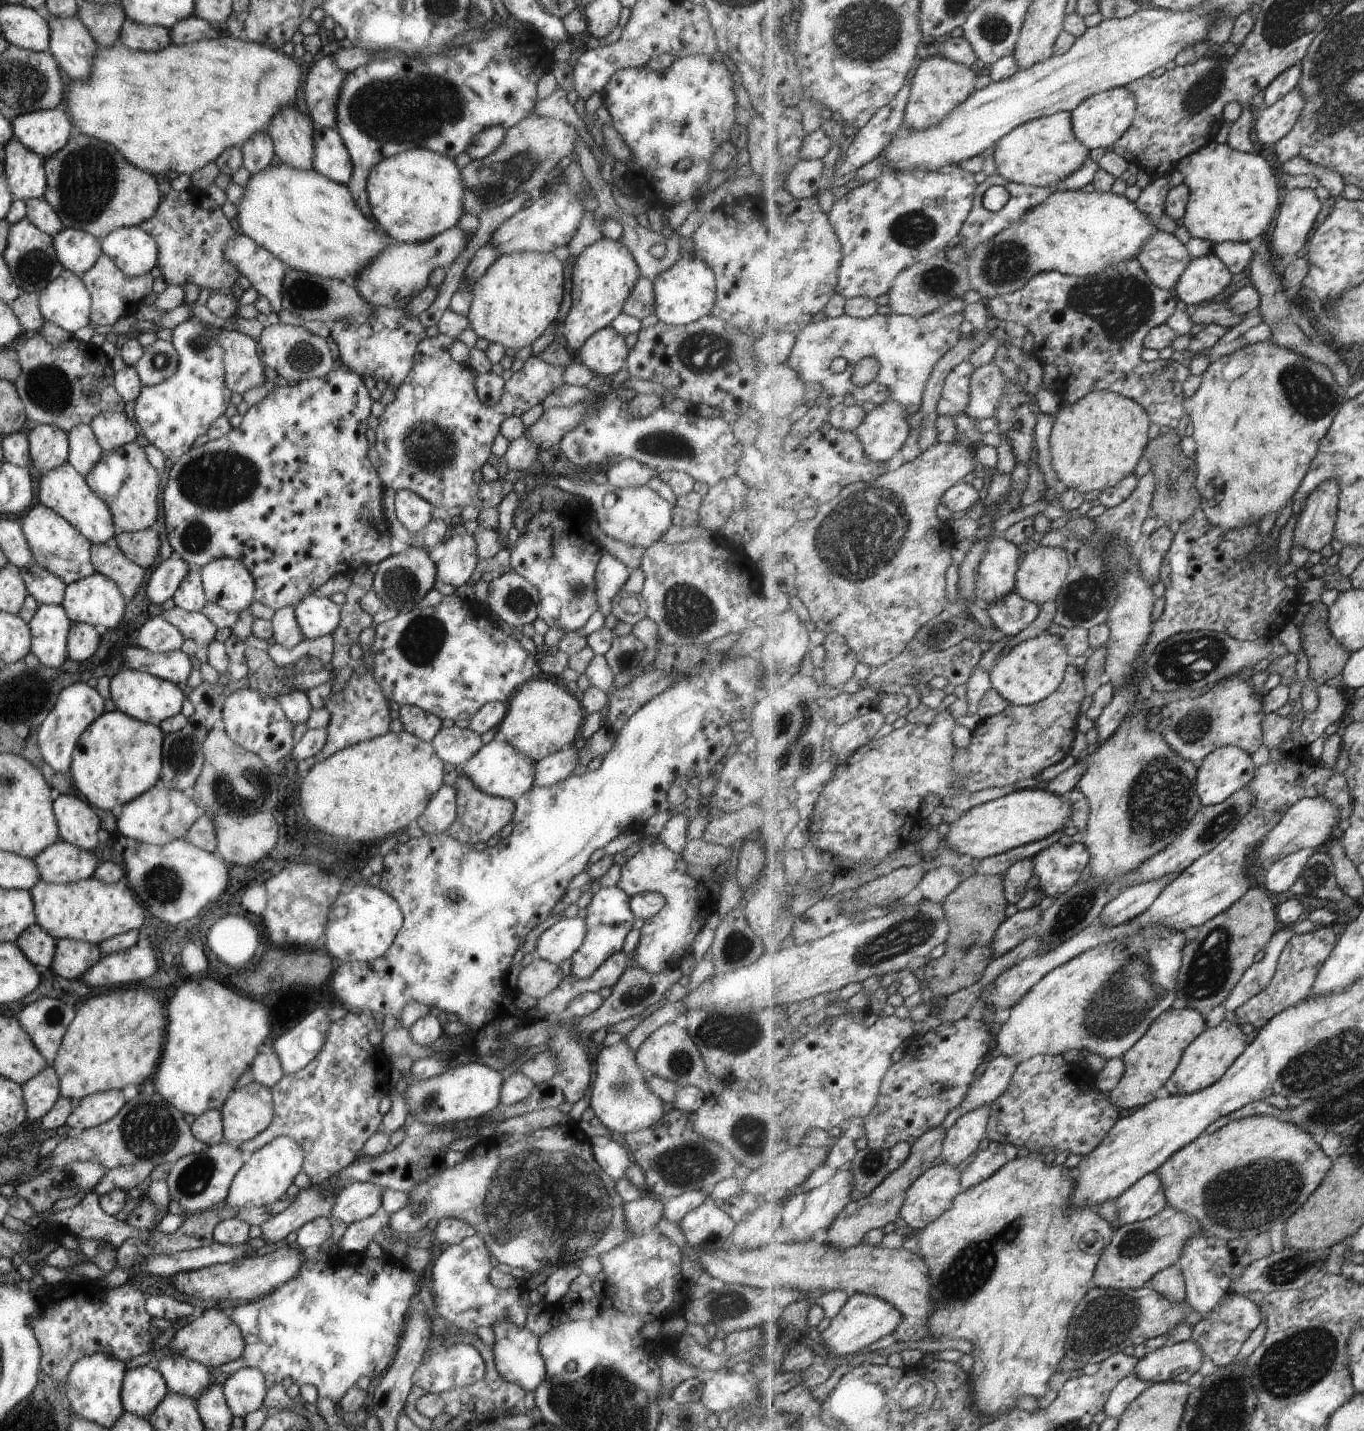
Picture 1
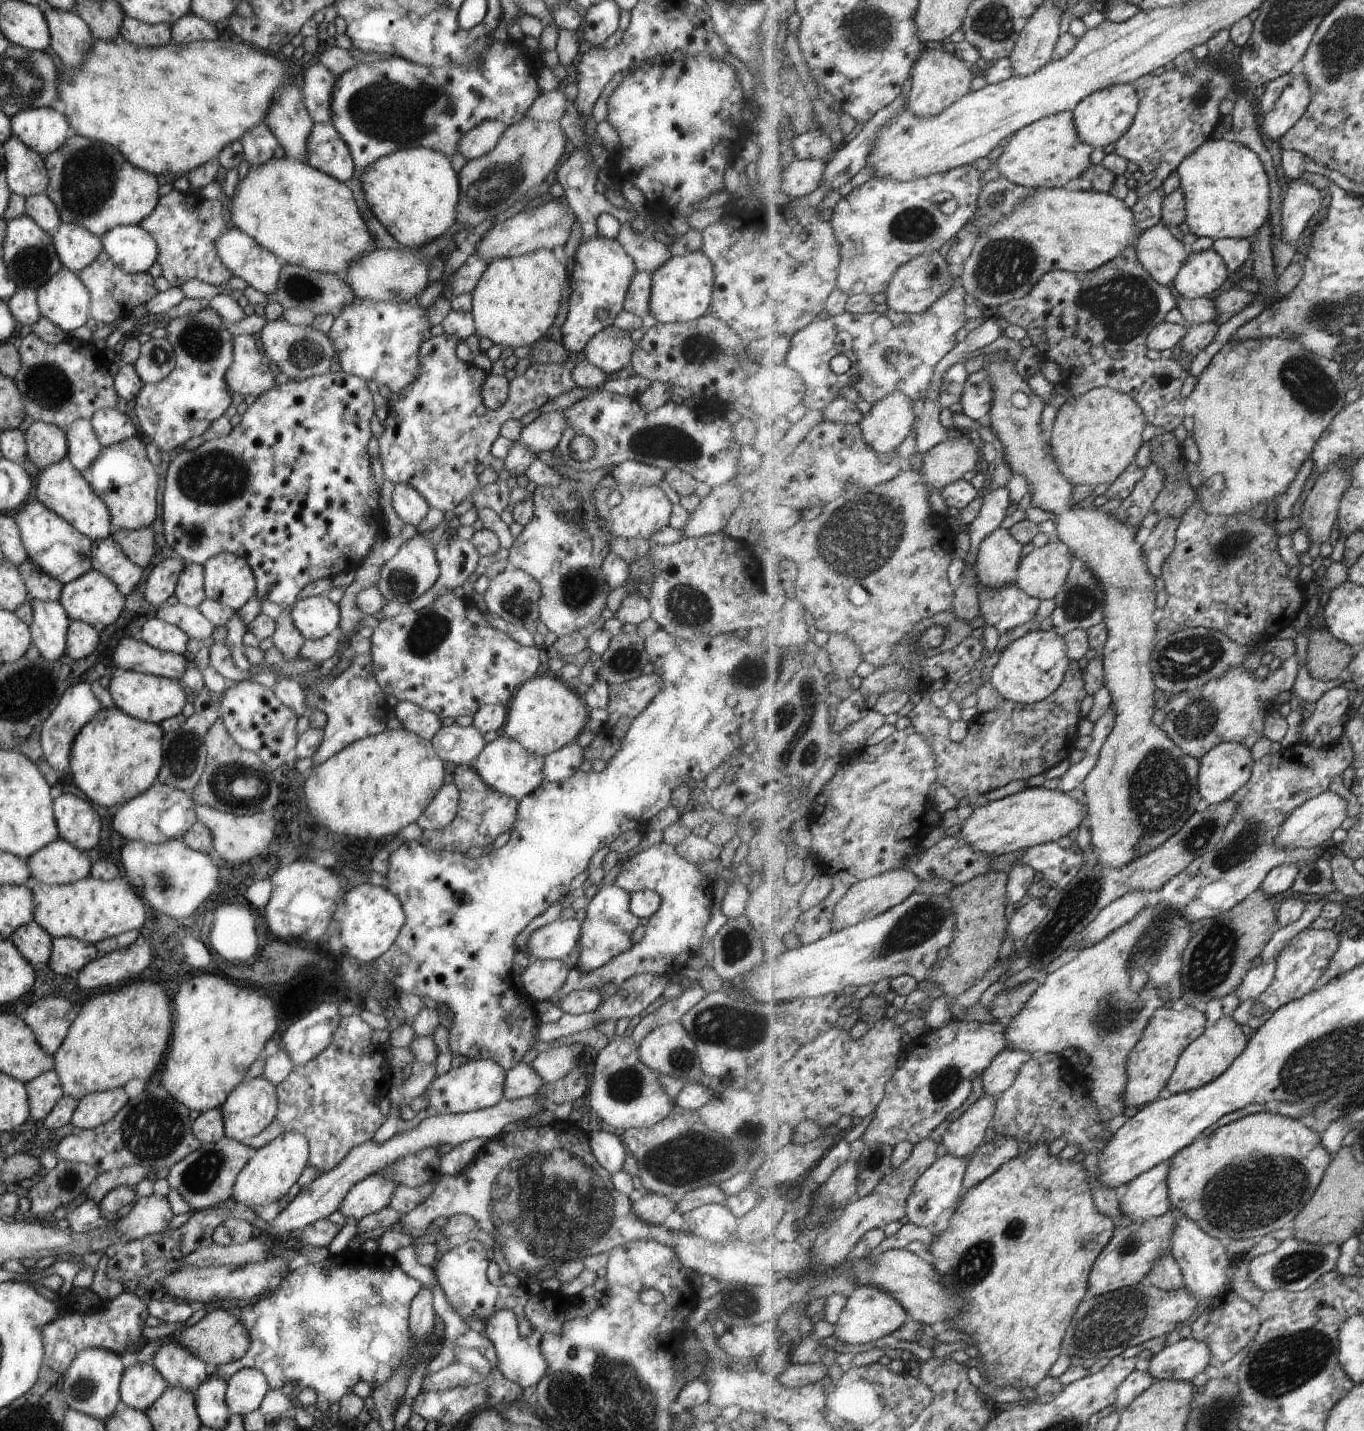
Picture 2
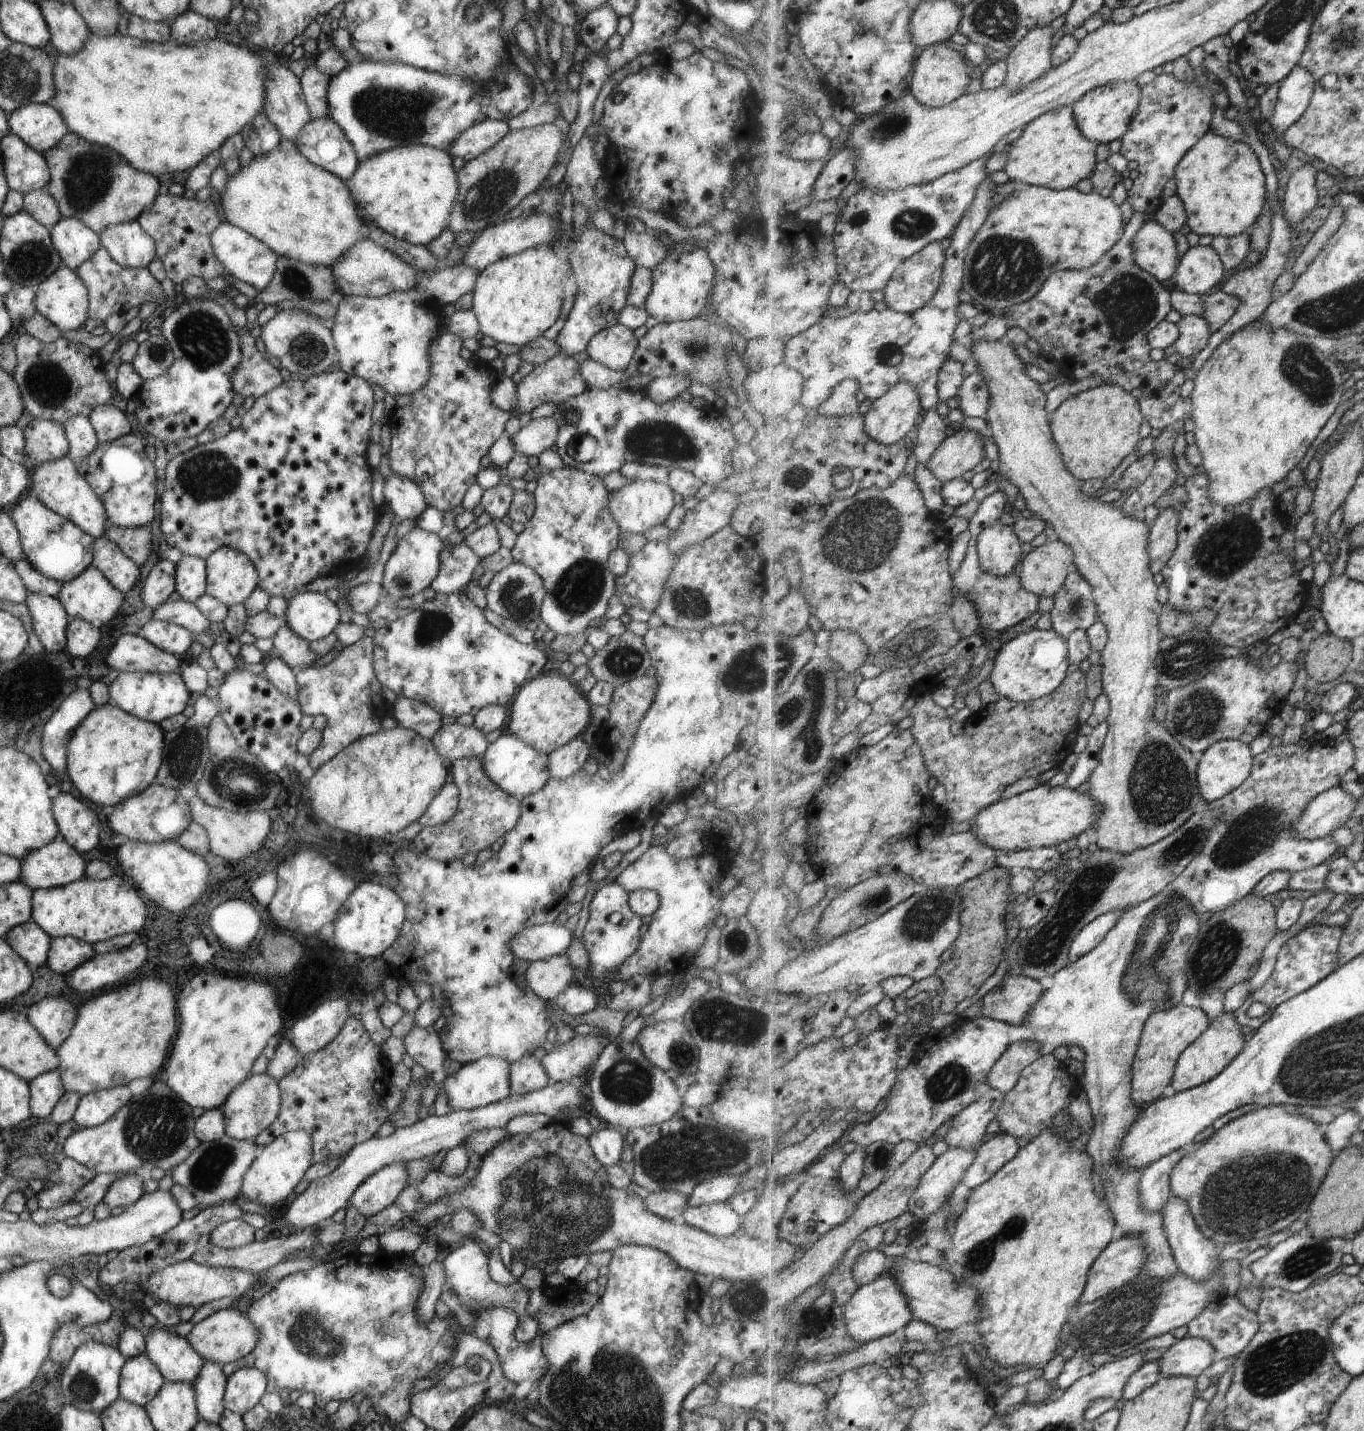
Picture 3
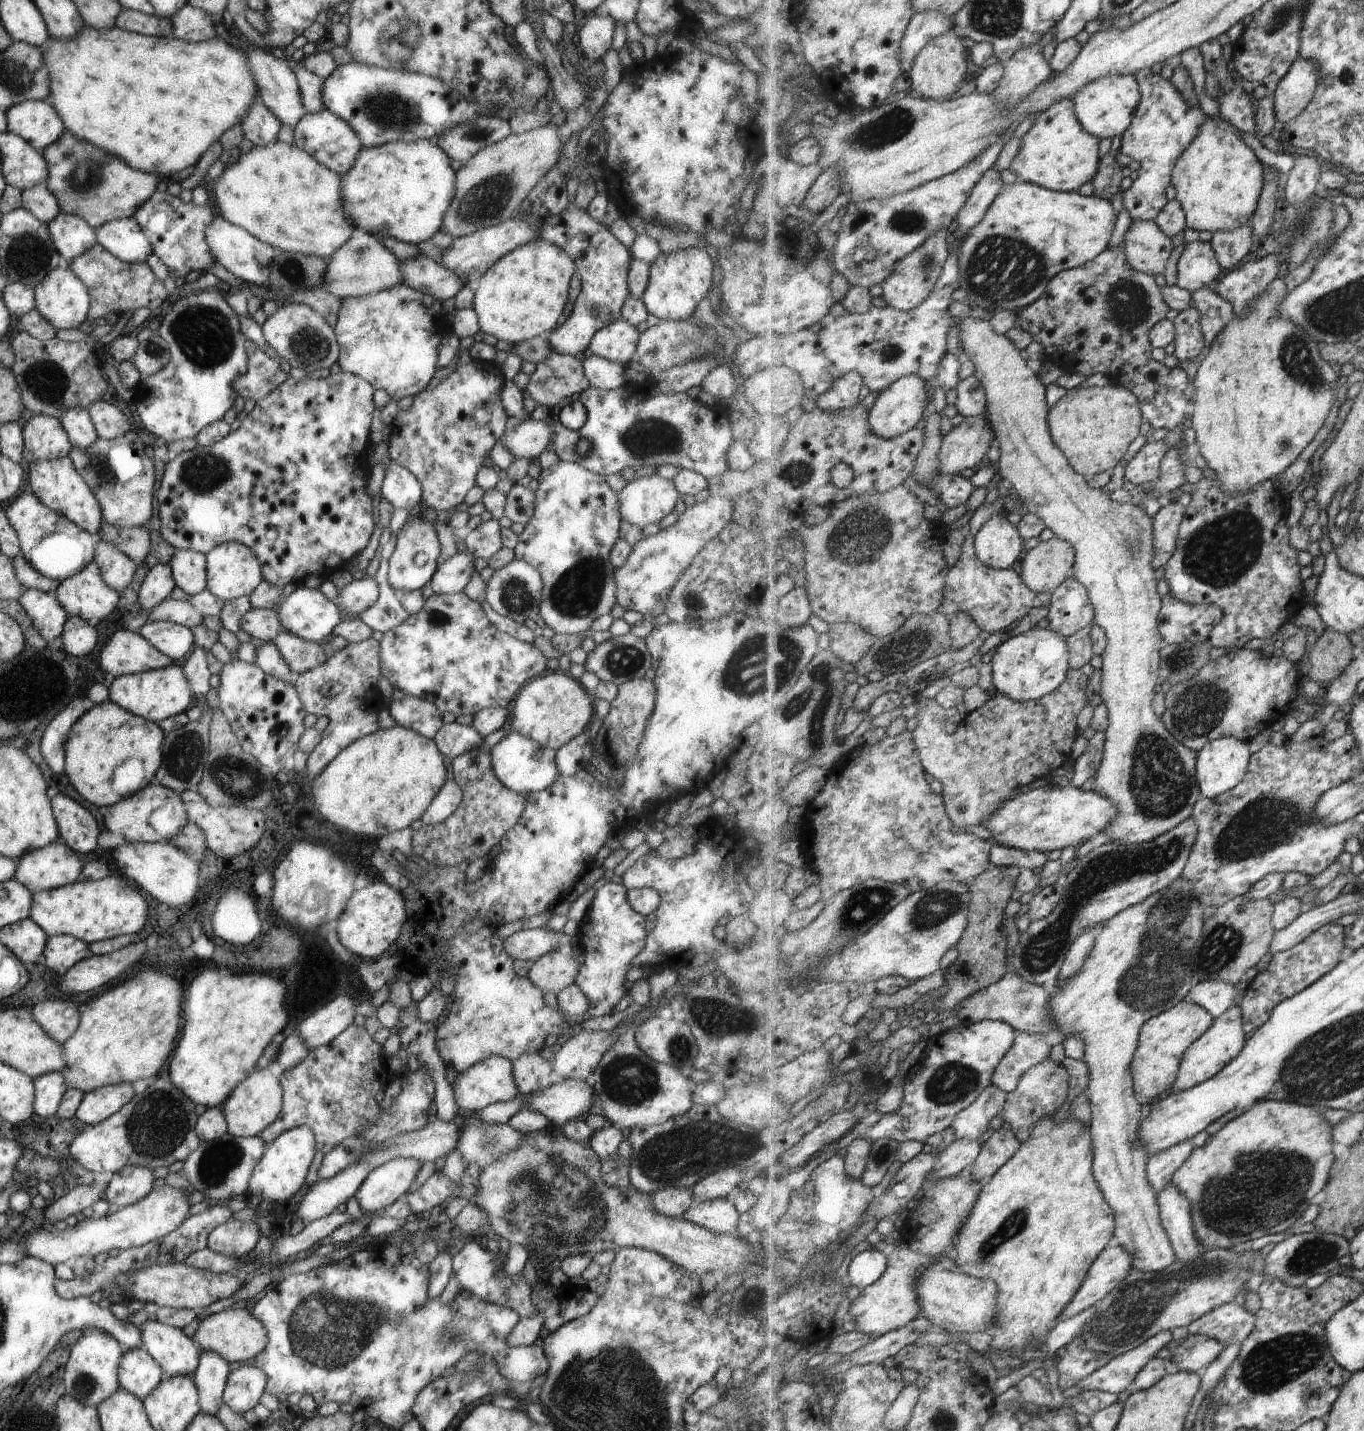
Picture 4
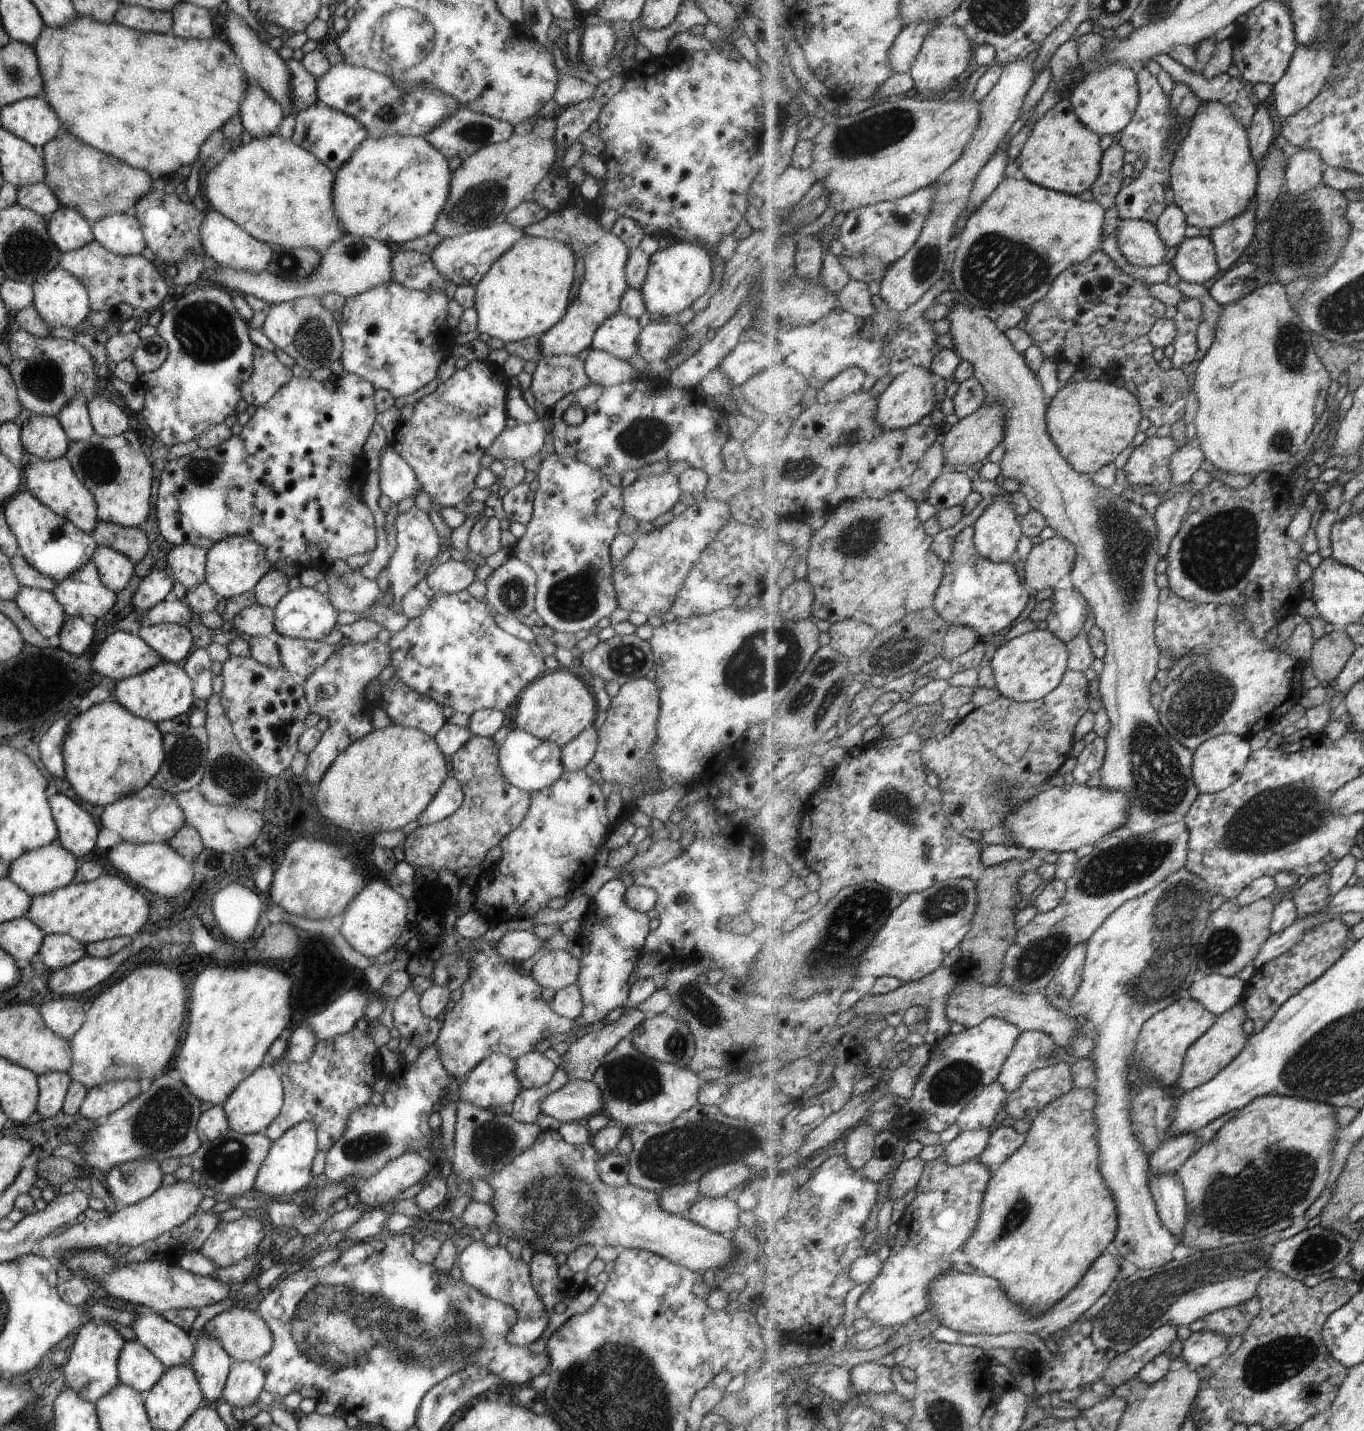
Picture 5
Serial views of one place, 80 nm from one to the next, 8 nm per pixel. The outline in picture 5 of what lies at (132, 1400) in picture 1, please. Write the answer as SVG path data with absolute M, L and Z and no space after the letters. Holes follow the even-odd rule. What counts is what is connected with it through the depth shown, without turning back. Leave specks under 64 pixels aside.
M133 1338L123 1343L116 1369L119 1382L144 1393L157 1382L165 1368L145 1346Z

